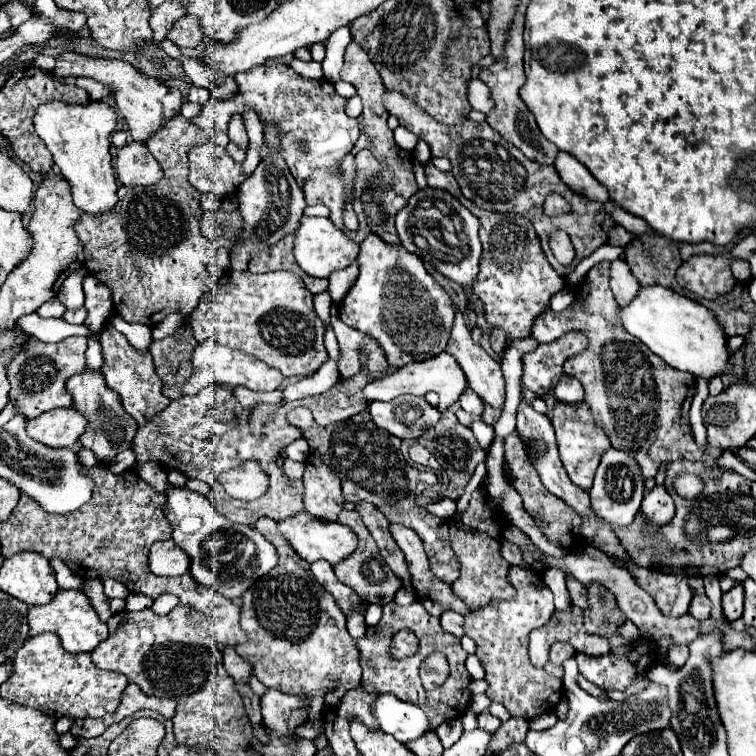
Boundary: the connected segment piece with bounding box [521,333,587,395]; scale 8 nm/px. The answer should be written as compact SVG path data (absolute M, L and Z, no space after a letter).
M567 333L553 343L543 343L523 357L523 385L535 395L551 393L563 375L563 361L587 347L583 333Z

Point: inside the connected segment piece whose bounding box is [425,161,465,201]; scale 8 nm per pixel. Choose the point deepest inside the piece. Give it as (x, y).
(435, 178)

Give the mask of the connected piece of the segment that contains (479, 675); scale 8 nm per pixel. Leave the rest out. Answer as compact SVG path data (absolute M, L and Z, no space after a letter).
M477 655L467 657L467 671L473 679L483 679L483 667L481 667L481 661L477 661Z

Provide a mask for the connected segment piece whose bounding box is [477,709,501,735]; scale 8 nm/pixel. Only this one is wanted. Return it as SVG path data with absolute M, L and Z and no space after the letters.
M485 709L483 713L479 713L477 721L479 721L479 729L483 729L483 731L487 731L487 733L491 733L491 735L493 735L493 733L499 729L499 725L501 725L501 721L499 721L497 717L493 717L487 709Z

